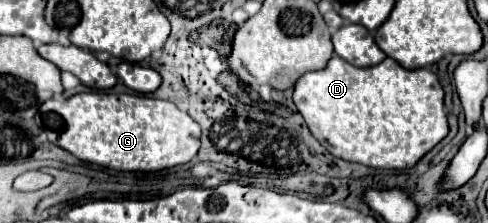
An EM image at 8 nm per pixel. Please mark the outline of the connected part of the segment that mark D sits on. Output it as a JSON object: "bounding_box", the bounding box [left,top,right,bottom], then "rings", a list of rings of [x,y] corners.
{"bounding_box":[293,55,449,169],"rings":[[[335,55],[325,69],[297,79],[293,103],[329,153],[377,169],[413,167],[449,133],[437,75],[429,69],[407,71],[389,57],[375,67],[359,69]]]}

